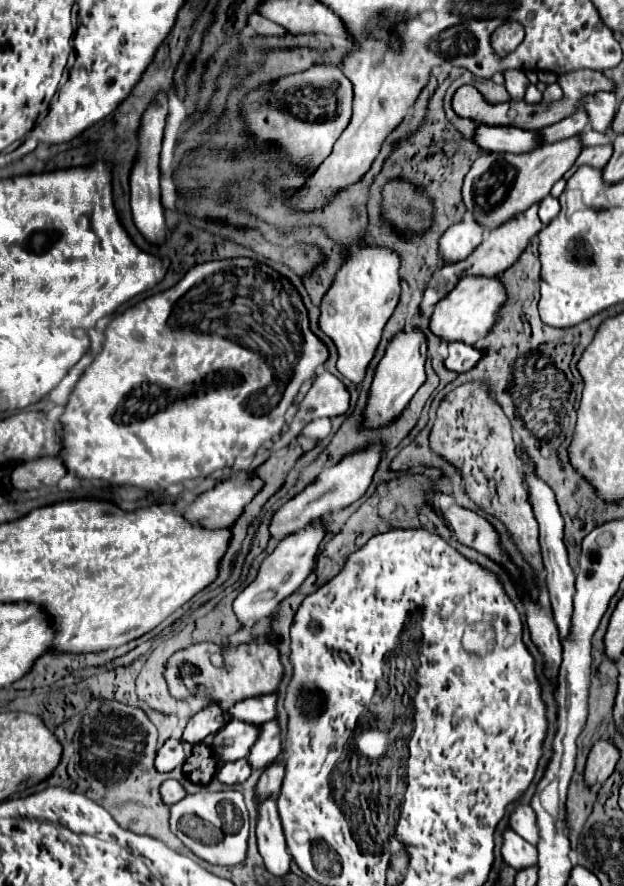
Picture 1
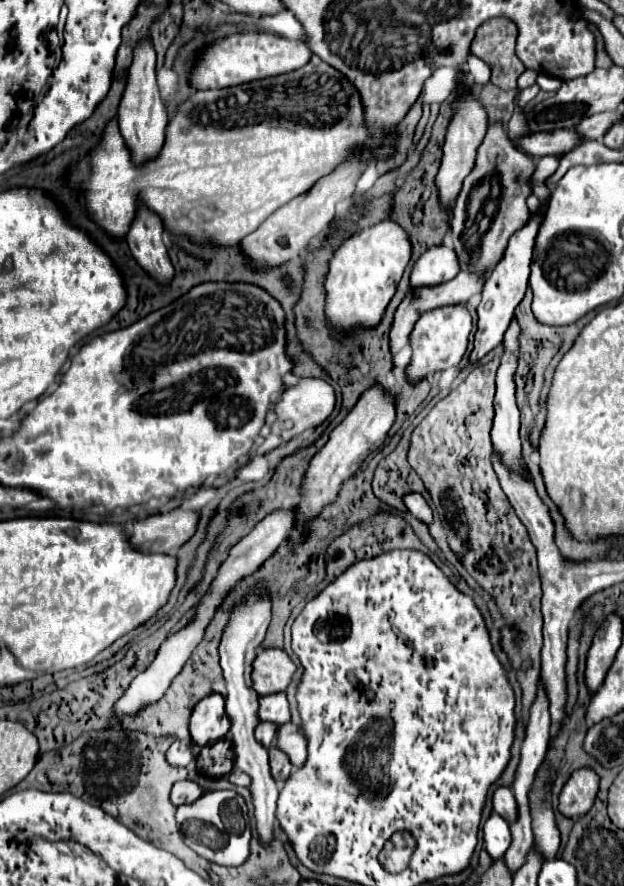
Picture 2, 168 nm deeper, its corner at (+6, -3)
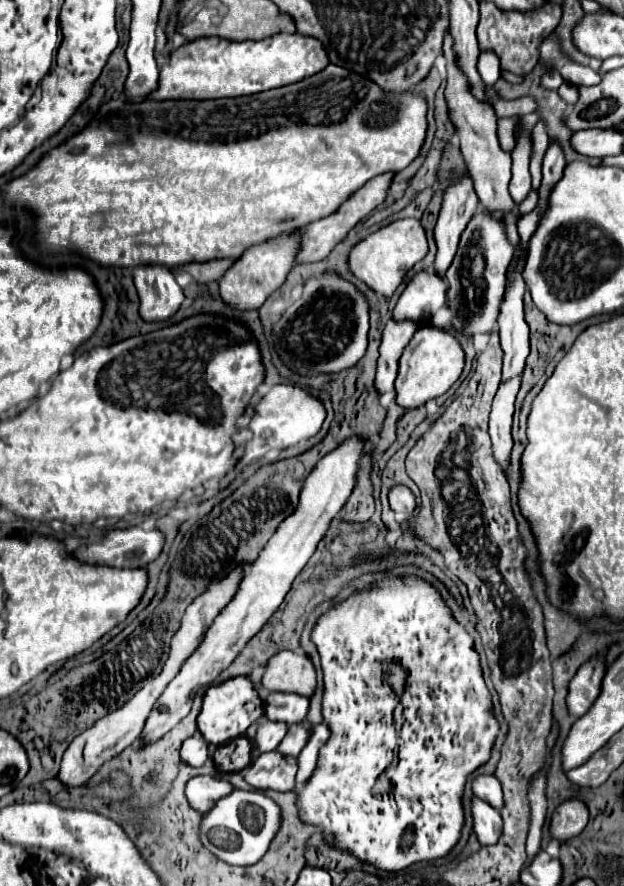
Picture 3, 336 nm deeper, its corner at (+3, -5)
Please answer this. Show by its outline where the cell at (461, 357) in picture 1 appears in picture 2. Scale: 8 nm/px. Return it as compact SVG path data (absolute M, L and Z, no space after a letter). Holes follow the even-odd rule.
M537 216L533 220L529 220L519 232L515 232L507 244L507 250L503 254L503 258L499 260L499 264L493 268L491 276L487 278L487 284L483 288L483 300L477 306L477 316L479 316L479 330L475 334L475 346L473 352L469 354L469 364L479 362L483 356L487 356L487 352L491 352L493 348L497 348L503 342L503 334L507 332L507 326L511 324L513 318L513 310L517 308L517 304L523 300L525 290L527 290L527 282L529 282L529 266L531 266L531 254L533 254L533 244L535 244L535 234L539 230L543 216Z

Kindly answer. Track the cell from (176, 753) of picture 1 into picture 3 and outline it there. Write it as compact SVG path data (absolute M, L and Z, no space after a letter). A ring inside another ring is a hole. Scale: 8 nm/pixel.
M194 734L192 738L188 738L188 740L182 744L180 756L182 756L182 760L184 760L186 764L190 764L190 766L202 766L202 764L210 758L208 742L202 738L202 734Z

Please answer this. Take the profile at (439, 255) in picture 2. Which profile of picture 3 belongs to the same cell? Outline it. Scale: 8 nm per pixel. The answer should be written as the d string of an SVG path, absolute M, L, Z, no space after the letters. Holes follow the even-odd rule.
M432 270L414 274L392 310L392 320L428 324L432 314L446 304L446 290L446 280Z

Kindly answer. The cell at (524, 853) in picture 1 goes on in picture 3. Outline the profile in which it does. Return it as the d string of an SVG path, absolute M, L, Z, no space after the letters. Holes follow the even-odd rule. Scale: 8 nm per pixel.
M472 798L470 812L472 812L472 826L474 826L474 834L478 836L478 842L482 846L496 844L502 834L502 818L498 810L480 798Z

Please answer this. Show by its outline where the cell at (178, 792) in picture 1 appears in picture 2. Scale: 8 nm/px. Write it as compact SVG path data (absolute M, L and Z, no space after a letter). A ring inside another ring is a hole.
M189 780L175 782L175 786L171 788L171 804L181 806L181 804L195 802L201 794L203 794L203 790L195 782L189 782Z

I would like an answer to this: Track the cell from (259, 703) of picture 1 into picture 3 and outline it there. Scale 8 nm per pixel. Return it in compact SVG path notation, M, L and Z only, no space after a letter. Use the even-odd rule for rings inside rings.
M270 692L266 698L266 718L286 724L296 724L306 718L310 700L298 694Z

